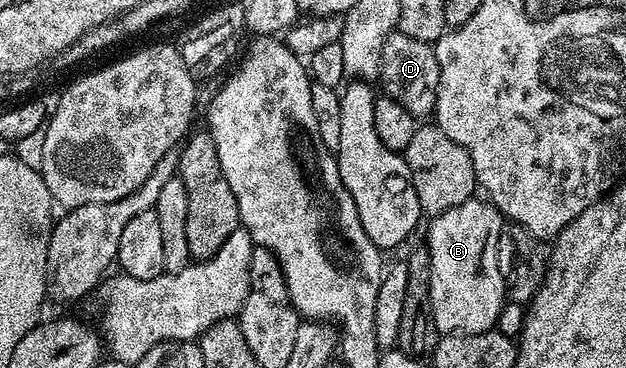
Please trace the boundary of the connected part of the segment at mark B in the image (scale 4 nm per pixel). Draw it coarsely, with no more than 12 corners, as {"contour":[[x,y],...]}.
{"contour":[[491,201],[429,222],[441,336],[493,330],[506,302]]}

